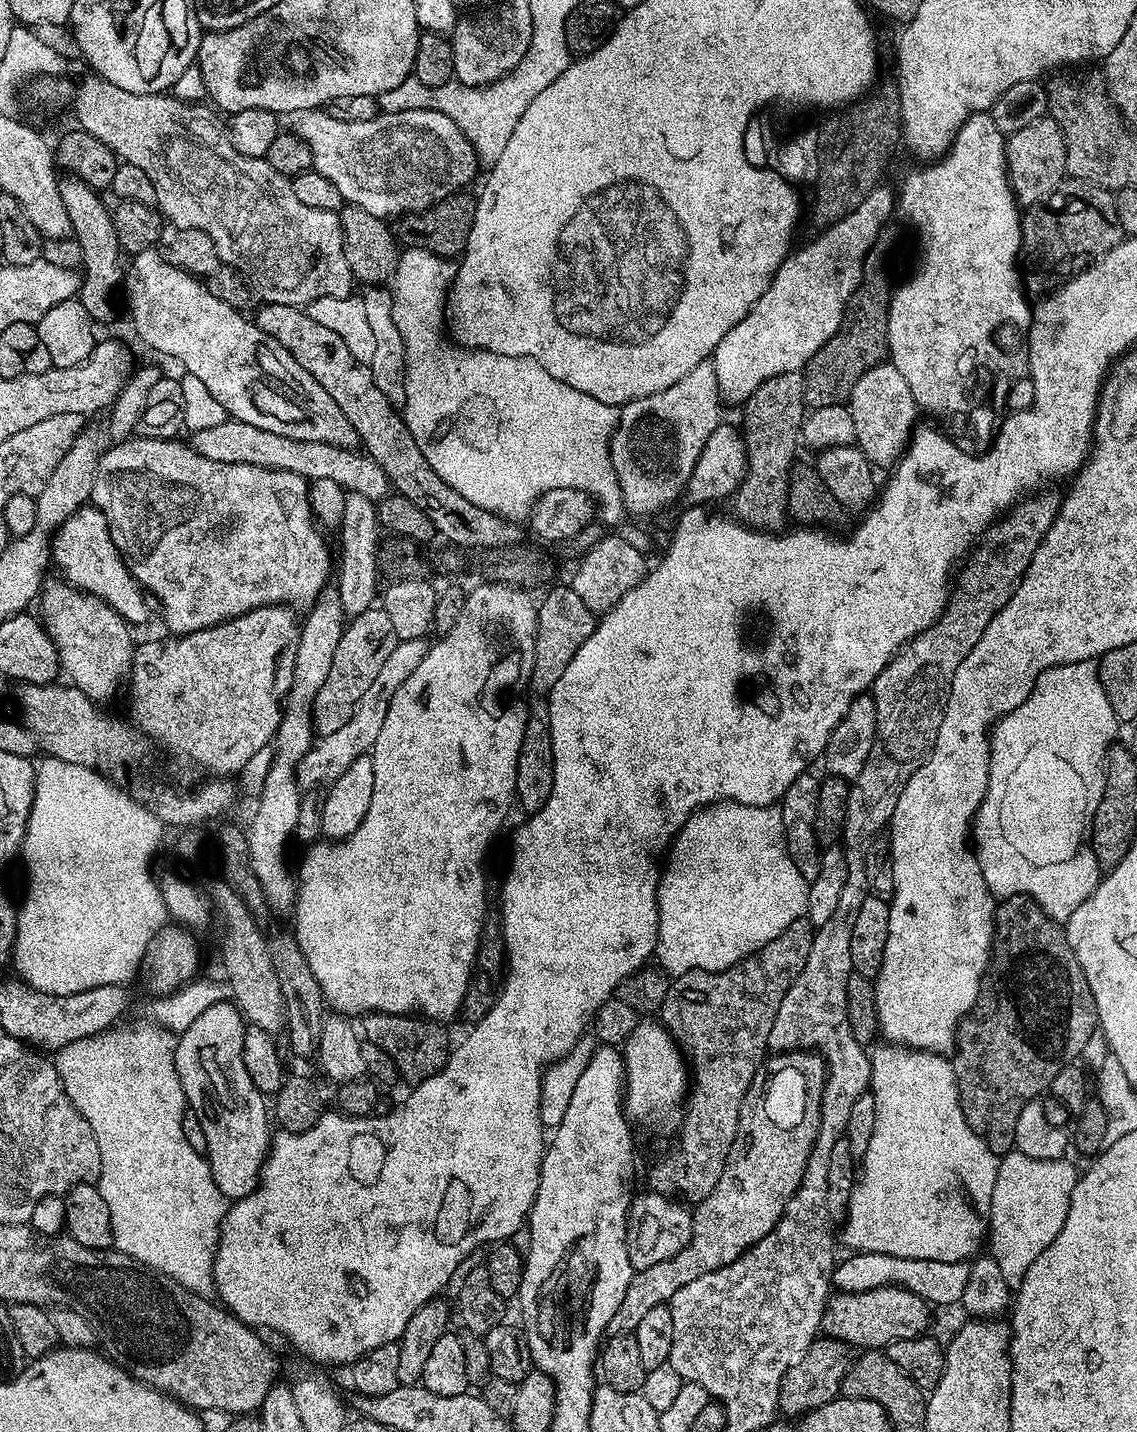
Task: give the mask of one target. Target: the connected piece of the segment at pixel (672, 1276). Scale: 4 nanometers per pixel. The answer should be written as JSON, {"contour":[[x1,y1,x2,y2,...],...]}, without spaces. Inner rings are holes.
{"contour":[[815,1050,772,1054,761,1063,750,1082,750,1090,746,1090,746,1098,742,1098,742,1110,738,1114,738,1134,734,1134,722,1178,718,1178,718,1186,714,1186,714,1190,710,1190,710,1194,706,1194,706,1198,691,1209,690,1242,685,1248,678,1250,674,1258,666,1258,666,1262,657,1262,655,1266,646,1266,646,1270,633,1271,630,1286,626,1286,626,1295,622,1298,622,1306,608,1323,608,1336,635,1333,638,1322,642,1322,643,1316,649,1310,654,1310,654,1306,668,1304,674,1294,682,1290,682,1286,702,1278,702,1274,710,1274,734,1262,747,1248,753,1248,759,1240,766,1238,766,1234,774,1230,790,1198,800,1189,812,1147,818,1138,825,1075,824,1059]]}

